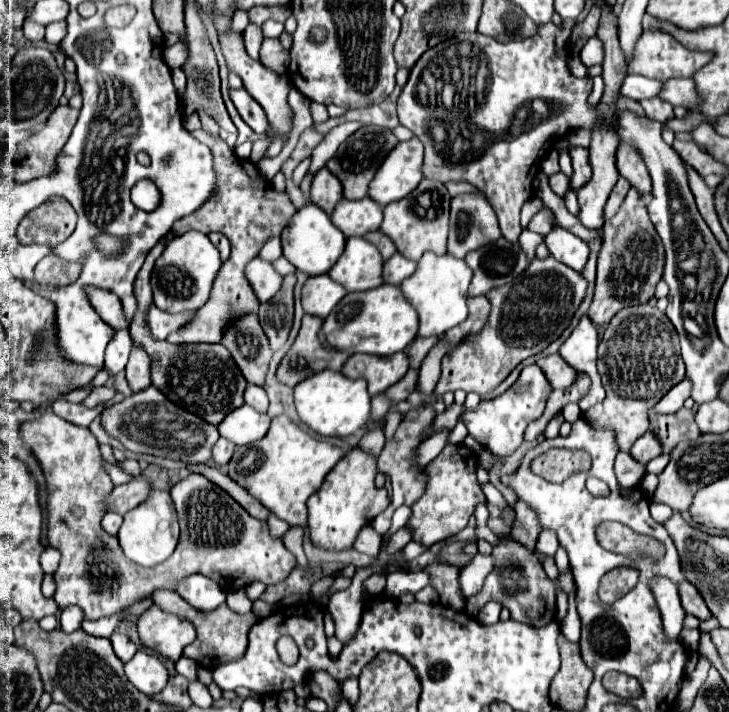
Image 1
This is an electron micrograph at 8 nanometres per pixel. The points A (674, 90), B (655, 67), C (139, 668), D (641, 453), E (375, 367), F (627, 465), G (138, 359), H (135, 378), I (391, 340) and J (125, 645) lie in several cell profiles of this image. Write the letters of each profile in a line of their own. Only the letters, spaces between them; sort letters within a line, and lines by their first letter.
A
B
C
D
E
F
G H
I
J

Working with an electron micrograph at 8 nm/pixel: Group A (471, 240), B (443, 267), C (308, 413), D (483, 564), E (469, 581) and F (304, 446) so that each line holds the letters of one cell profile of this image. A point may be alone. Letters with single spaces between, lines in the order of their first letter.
A
B
C
D E
F

